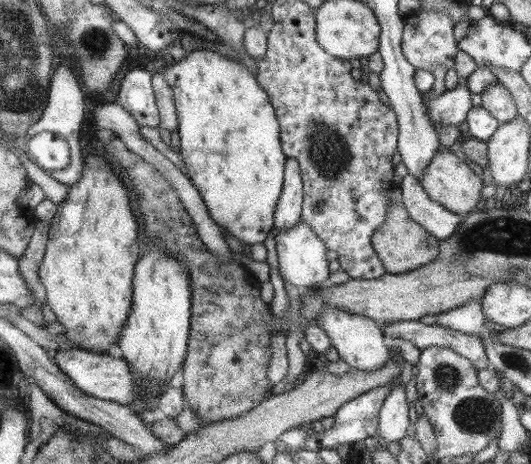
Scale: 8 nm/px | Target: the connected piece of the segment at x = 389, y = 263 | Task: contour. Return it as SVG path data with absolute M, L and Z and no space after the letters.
M398 186L387 193L387 203L389 204L384 214L384 221L371 235L376 256L387 269L386 274L406 273L434 261L439 255L439 240L410 218L403 206L402 192Z

